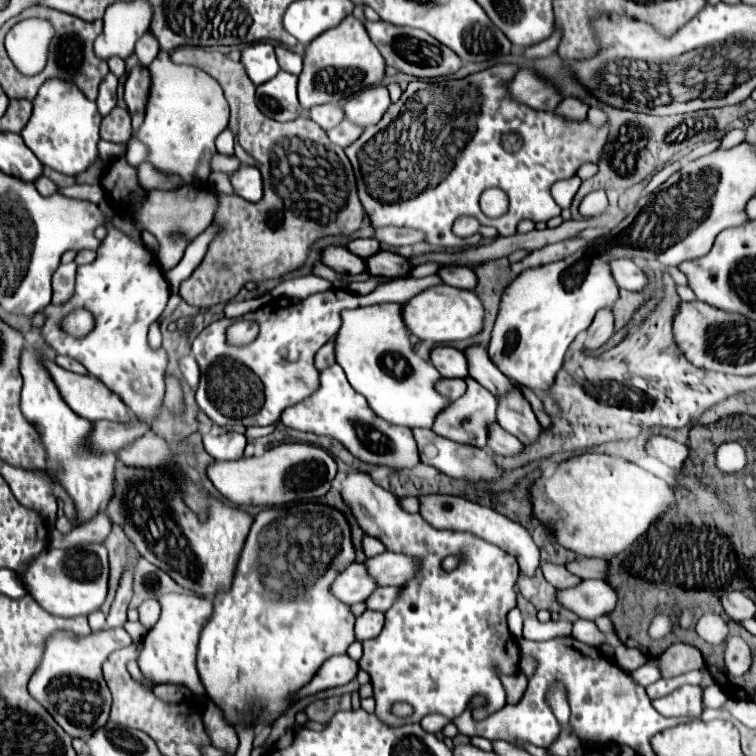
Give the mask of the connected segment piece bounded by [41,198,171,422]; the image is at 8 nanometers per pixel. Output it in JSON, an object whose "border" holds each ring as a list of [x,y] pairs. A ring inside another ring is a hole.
{"border":[[[107,198],[99,202],[99,208],[105,216],[103,226],[107,228],[107,236],[97,250],[97,260],[77,268],[75,292],[67,302],[49,304],[43,310],[45,324],[41,326],[41,336],[57,354],[65,354],[81,362],[91,376],[99,378],[129,406],[133,416],[151,422],[163,404],[163,372],[167,366],[167,354],[163,348],[151,350],[147,346],[147,330],[165,310],[171,290],[157,258],[143,244],[141,236],[133,240],[129,234],[113,226],[115,210]],[[77,306],[89,308],[95,316],[93,332],[83,338],[67,336],[59,328],[61,318]]]}

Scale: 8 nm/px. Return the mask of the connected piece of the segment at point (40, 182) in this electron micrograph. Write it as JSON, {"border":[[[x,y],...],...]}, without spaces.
{"border":[[[47,176],[37,178],[35,188],[39,190],[39,194],[41,194],[41,196],[53,196],[53,194],[57,194],[57,192],[59,192],[59,186],[57,186],[53,180],[49,180]]]}

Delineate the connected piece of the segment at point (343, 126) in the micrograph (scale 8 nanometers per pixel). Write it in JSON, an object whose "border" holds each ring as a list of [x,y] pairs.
{"border":[[[343,120],[343,122],[337,124],[335,128],[329,128],[329,130],[327,130],[327,136],[329,136],[329,140],[331,140],[333,144],[345,148],[345,146],[349,146],[353,140],[357,140],[357,136],[361,136],[361,132],[363,132],[363,128],[357,128],[357,124],[353,124],[353,122],[349,122],[349,120]]]}

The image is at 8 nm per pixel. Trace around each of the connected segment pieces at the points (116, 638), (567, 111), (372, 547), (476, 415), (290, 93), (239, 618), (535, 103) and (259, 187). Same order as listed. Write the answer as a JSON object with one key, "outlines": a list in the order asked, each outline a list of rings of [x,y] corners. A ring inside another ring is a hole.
{"outlines":[[[[105,628],[97,634],[75,636],[73,632],[57,632],[47,640],[41,666],[35,670],[29,680],[29,692],[43,708],[57,720],[57,724],[71,736],[87,740],[93,732],[109,720],[111,710],[111,692],[103,678],[103,662],[115,650],[121,650],[131,644],[131,636],[125,628]]],[[[565,98],[557,108],[555,108],[555,114],[559,114],[559,116],[563,116],[563,118],[567,118],[567,120],[585,120],[585,116],[587,116],[587,106],[583,104],[583,102],[579,102],[579,100],[575,100],[575,98]]],[[[365,536],[365,538],[363,538],[363,550],[365,550],[367,558],[373,558],[373,556],[383,554],[387,548],[385,548],[385,544],[383,544],[381,540],[371,538],[371,536]]],[[[467,376],[465,382],[467,382],[467,392],[461,398],[457,398],[451,404],[451,408],[441,412],[441,416],[437,416],[433,432],[443,438],[449,438],[453,442],[485,448],[487,438],[489,438],[489,426],[497,422],[497,398],[489,390],[481,388],[481,384],[477,384],[473,378]]],[[[281,70],[273,80],[257,86],[257,106],[273,120],[295,120],[301,114],[297,100],[297,76]]],[[[297,502],[285,508],[267,508],[255,518],[231,588],[213,598],[213,614],[201,630],[197,650],[201,682],[205,682],[209,698],[223,710],[229,724],[235,726],[249,712],[257,714],[257,722],[261,724],[275,720],[289,708],[289,696],[309,684],[327,658],[347,652],[349,644],[355,642],[351,606],[337,600],[331,592],[333,580],[351,562],[355,562],[355,546],[349,534],[349,522],[333,506]]],[[[519,70],[509,82],[507,92],[513,100],[533,110],[553,110],[561,102],[561,96],[557,96],[557,92],[531,70]]],[[[241,166],[233,176],[231,184],[237,192],[237,196],[249,200],[249,202],[259,202],[263,198],[263,182],[261,182],[261,172],[257,172],[255,166]]]]}

